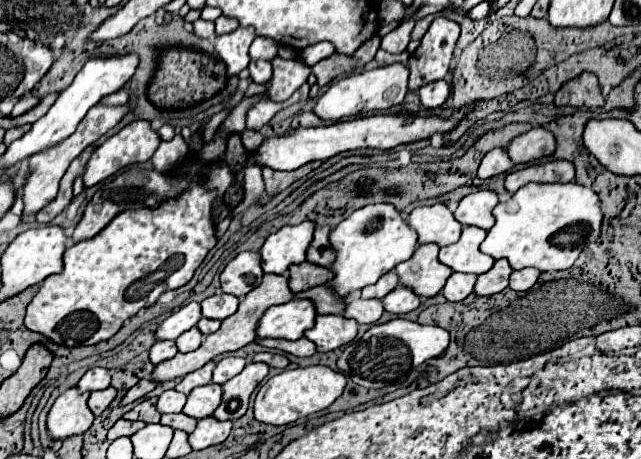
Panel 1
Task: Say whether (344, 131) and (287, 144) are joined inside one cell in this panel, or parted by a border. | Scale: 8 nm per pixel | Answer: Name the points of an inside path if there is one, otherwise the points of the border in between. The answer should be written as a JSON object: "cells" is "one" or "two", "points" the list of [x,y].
{"cells":"one","points":[[317,137]]}

